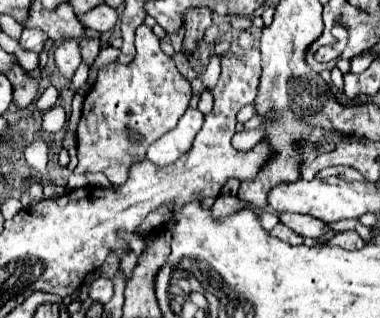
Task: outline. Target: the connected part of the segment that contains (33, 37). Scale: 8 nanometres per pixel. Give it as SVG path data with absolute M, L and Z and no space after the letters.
M24 28L22 36L20 36L20 46L26 48L26 50L40 52L44 48L44 42L46 42L46 36L40 30L28 30L28 28Z

